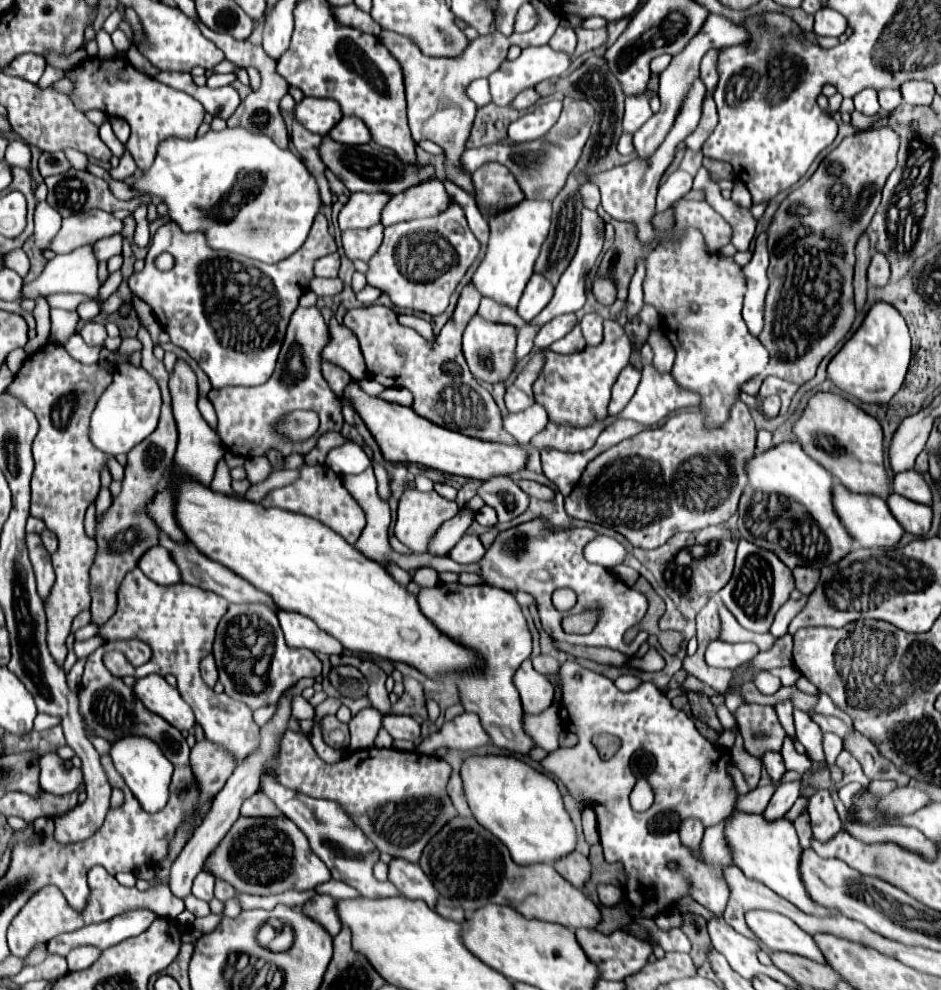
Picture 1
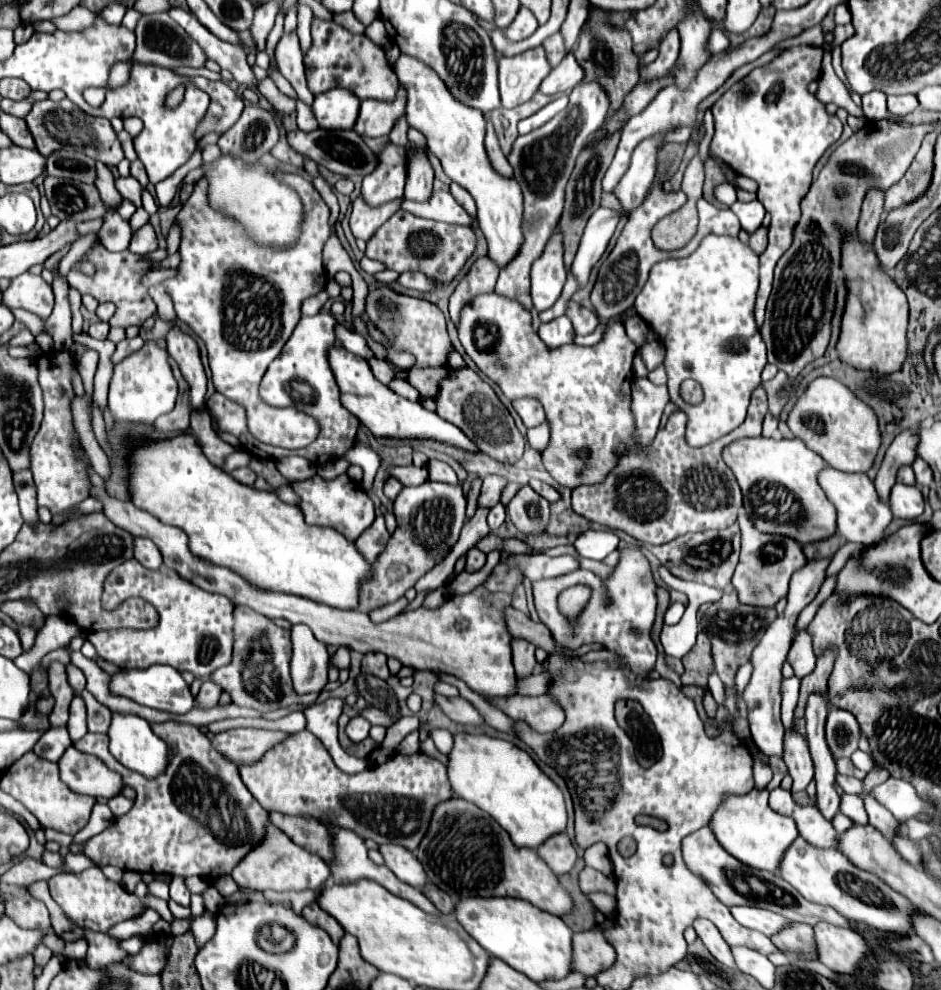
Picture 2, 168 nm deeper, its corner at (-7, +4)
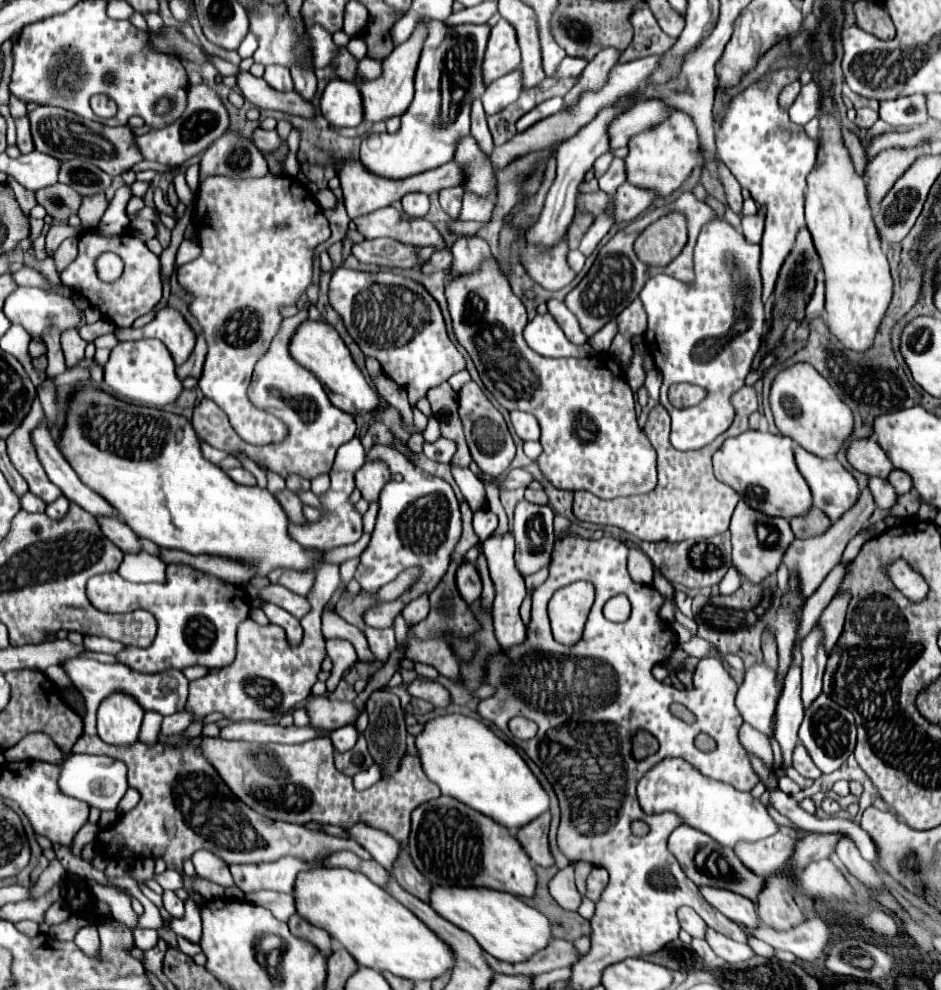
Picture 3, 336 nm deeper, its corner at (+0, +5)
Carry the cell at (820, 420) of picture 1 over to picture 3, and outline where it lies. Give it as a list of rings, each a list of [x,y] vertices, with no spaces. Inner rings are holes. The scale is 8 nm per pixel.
[[[796,362],[776,374],[770,388],[770,410],[774,414],[776,428],[784,436],[820,458],[834,458],[842,442],[852,432],[852,412],[836,396],[826,378],[822,378],[808,362]]]

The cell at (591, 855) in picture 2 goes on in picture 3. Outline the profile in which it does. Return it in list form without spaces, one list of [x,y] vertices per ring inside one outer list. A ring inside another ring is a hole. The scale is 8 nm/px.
[[[570,863],[566,868],[560,870],[548,884],[550,896],[564,906],[566,910],[578,910],[582,896],[578,894],[574,886],[574,863]]]

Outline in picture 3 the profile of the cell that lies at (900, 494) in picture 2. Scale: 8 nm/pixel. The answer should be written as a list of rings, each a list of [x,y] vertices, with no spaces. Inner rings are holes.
[[[868,478],[868,490],[874,498],[874,504],[878,508],[892,508],[896,504],[896,492],[892,490],[888,480],[882,478]]]

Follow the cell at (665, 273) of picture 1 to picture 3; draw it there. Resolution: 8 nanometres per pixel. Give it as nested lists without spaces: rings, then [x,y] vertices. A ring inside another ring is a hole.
[[[716,218],[702,226],[694,248],[694,284],[686,286],[666,274],[652,276],[642,292],[640,300],[648,314],[648,330],[644,332],[644,346],[652,352],[656,368],[662,372],[664,382],[660,388],[660,404],[672,418],[672,446],[678,450],[696,450],[710,444],[716,436],[728,430],[734,420],[734,408],[730,396],[744,386],[744,378],[750,372],[752,358],[760,348],[760,336],[764,330],[764,304],[762,304],[762,278],[760,278],[760,244],[752,244],[740,230],[730,226],[724,218]],[[678,382],[696,384],[708,390],[708,396],[690,408],[674,408],[668,402],[668,388]]]

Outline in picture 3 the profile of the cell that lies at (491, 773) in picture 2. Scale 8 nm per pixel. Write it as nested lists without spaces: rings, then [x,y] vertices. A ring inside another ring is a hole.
[[[462,714],[436,716],[416,736],[416,748],[422,770],[444,796],[468,804],[512,832],[548,810],[548,794],[516,748],[498,738],[480,720]]]

